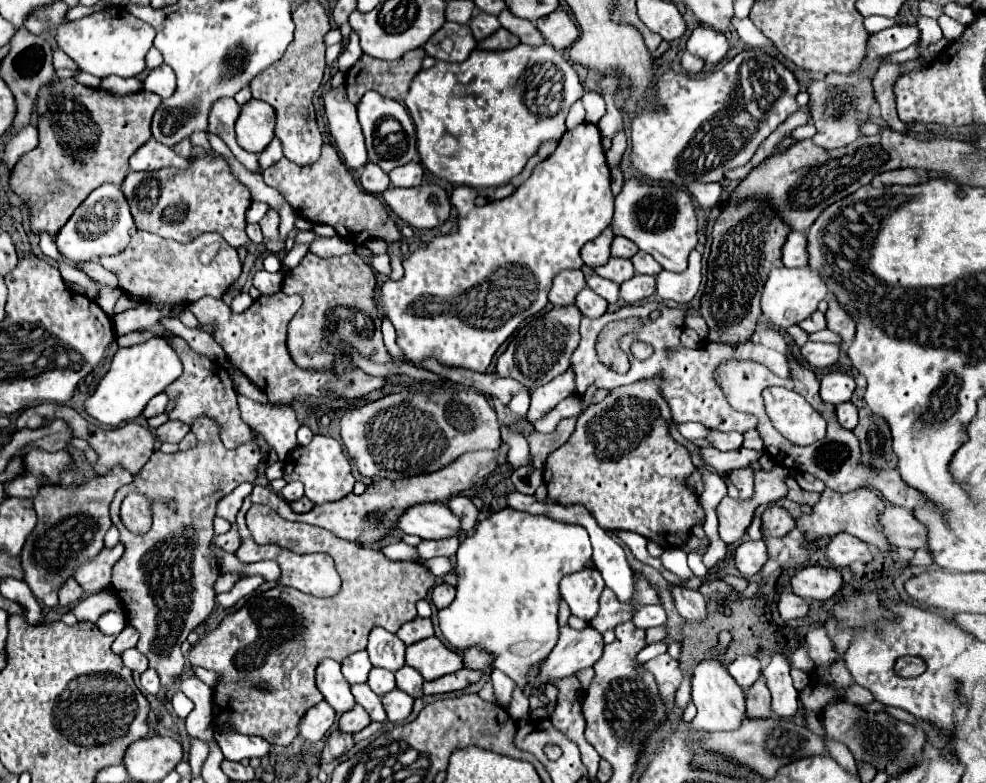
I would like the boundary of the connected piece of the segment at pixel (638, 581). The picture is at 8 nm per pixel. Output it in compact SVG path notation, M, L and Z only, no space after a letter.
M634 576L634 584L636 584L636 588L638 588L638 592L636 592L636 600L638 600L638 604L658 604L658 596L656 596L656 590L648 584L648 580L644 580L644 578L640 578L640 576Z

